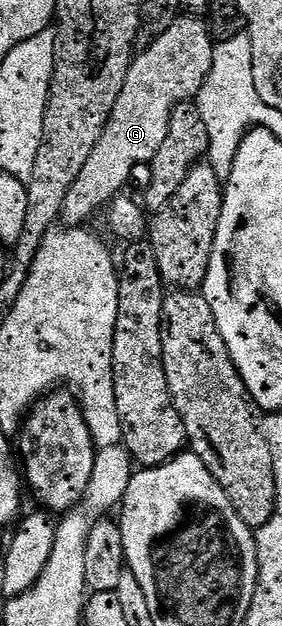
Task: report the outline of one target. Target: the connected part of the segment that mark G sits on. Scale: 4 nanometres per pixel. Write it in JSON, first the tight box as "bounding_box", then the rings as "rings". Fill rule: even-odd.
{"bounding_box":[62,17,214,228],"rings":[[[180,17],[177,18],[175,27],[167,29],[150,49],[139,52],[133,58],[130,73],[126,73],[126,85],[122,85],[122,93],[118,93],[114,113],[110,113],[110,121],[106,121],[106,129],[98,145],[94,145],[94,153],[90,153],[82,173],[78,173],[78,181],[74,181],[74,185],[70,185],[70,193],[66,193],[62,219],[69,228],[79,228],[87,219],[94,218],[99,213],[100,207],[101,211],[107,208],[109,203],[129,186],[134,165],[151,163],[158,149],[162,149],[162,141],[166,141],[174,109],[179,103],[187,103],[197,98],[203,83],[212,71],[214,55],[214,40],[207,22],[200,17]]]}

